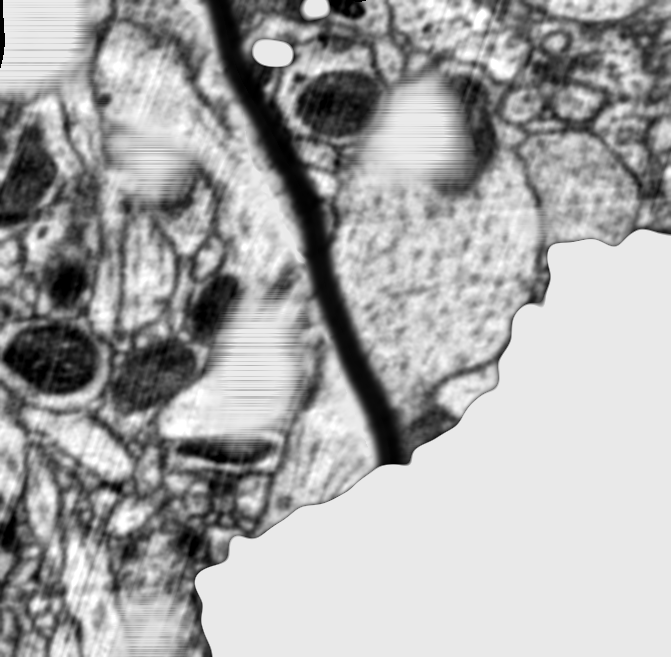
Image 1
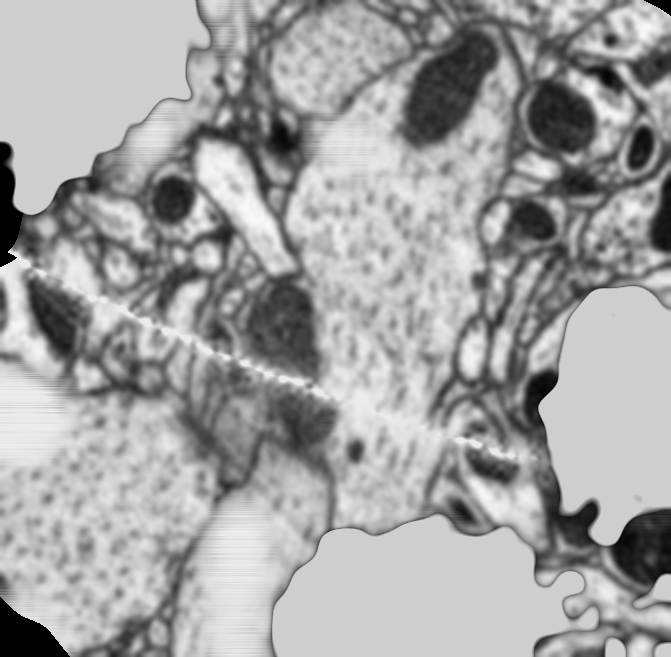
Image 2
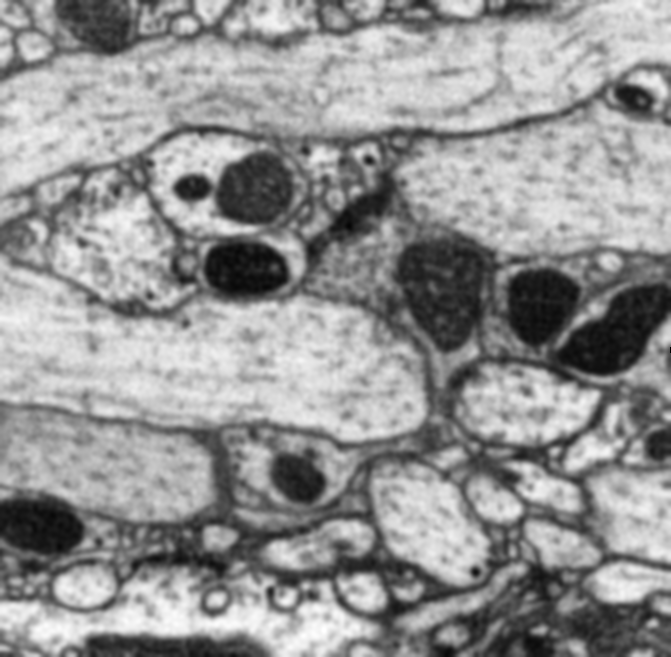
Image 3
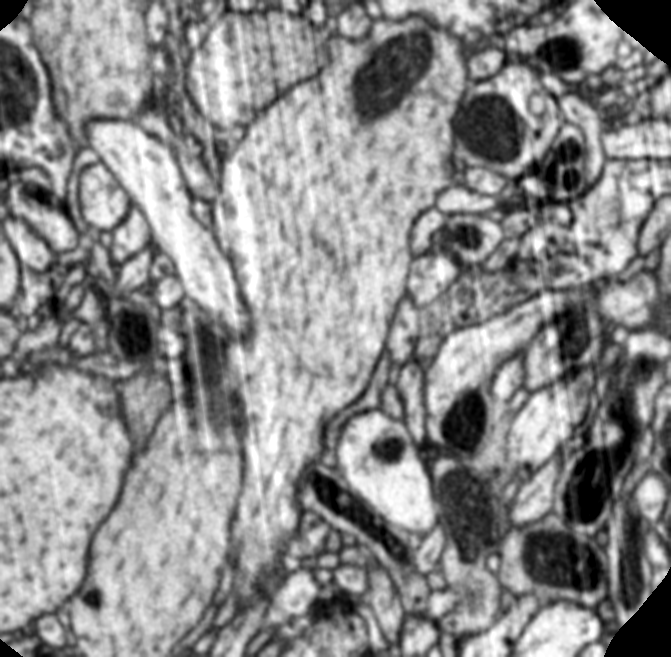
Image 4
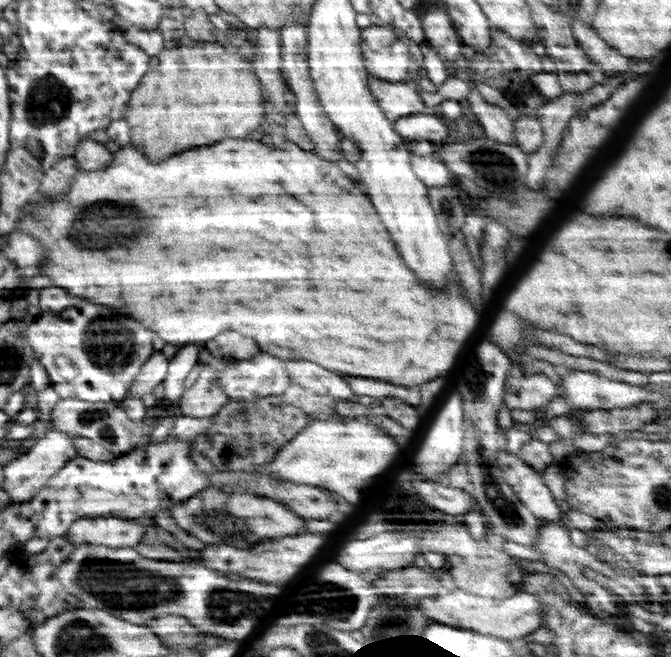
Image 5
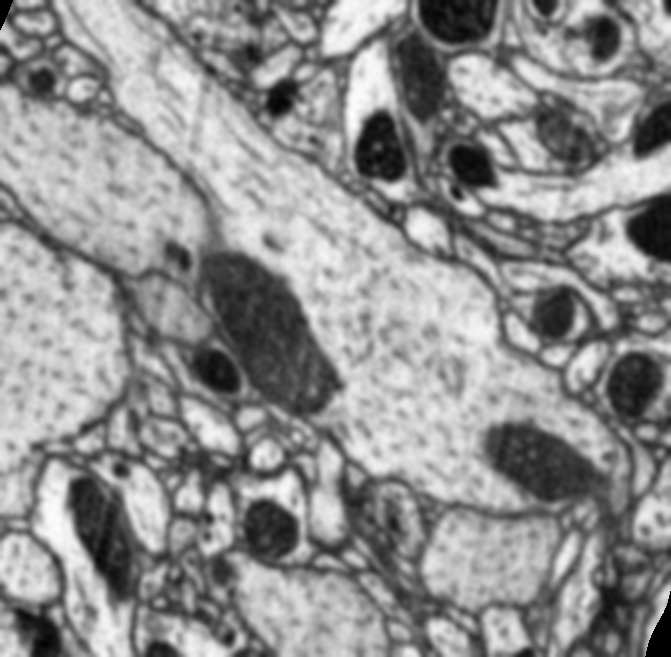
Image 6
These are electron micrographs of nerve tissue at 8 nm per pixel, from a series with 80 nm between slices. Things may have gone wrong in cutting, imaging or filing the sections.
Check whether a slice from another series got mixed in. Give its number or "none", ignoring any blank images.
3

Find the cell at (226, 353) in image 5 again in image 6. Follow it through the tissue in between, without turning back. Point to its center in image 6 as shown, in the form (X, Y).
(522, 337)

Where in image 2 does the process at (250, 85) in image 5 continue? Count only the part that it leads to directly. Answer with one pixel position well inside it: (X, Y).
(328, 53)

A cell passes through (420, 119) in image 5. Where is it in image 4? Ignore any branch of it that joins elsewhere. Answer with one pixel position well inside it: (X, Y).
(133, 274)

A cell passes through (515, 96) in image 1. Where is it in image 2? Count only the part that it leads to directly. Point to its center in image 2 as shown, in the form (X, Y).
(435, 29)

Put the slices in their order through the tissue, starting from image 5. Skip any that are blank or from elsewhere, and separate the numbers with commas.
5, 4, 1, 2, 6

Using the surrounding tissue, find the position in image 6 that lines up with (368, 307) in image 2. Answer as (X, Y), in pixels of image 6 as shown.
(372, 334)

